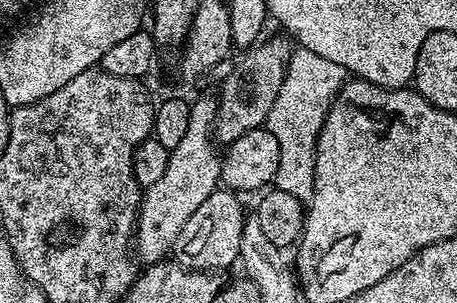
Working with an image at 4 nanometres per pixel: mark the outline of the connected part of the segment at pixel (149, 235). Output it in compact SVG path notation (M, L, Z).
M212 95L201 96L197 101L194 99L189 106L187 130L179 146L171 149L163 178L159 178L155 186L144 189L135 229L135 256L142 265L148 266L166 259L187 218L191 218L191 214L203 206L203 201L212 192L218 191L222 157L213 135L216 117L217 101Z

